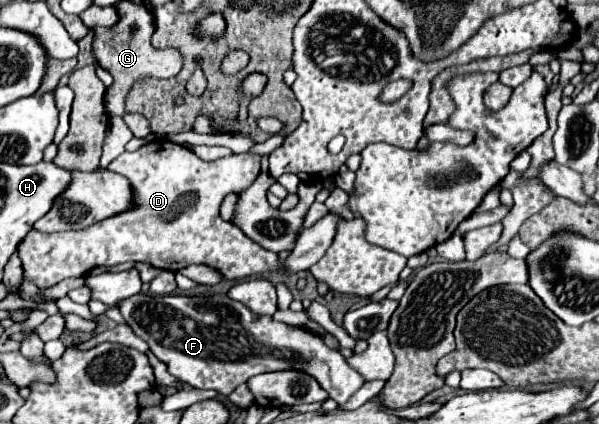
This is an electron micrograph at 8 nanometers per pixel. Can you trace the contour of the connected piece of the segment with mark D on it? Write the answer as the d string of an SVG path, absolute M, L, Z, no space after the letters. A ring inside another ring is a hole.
M152 140L136 152L120 154L110 166L112 172L126 176L134 188L136 206L124 214L102 220L84 230L42 234L30 230L20 242L24 276L38 288L48 288L70 276L86 276L96 264L146 262L154 268L178 272L190 264L206 264L222 274L224 280L242 280L258 274L278 272L280 276L298 274L318 262L332 244L338 214L328 214L312 228L304 230L286 260L244 238L240 230L224 222L218 214L220 202L230 192L246 190L260 174L261 157L252 153L232 154L216 162L200 160L186 146L170 140Z

